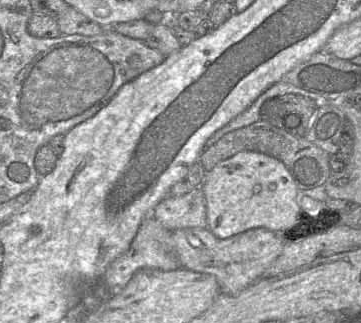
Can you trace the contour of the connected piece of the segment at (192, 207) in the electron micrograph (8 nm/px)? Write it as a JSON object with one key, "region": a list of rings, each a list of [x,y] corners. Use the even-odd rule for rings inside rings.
{"region":[[[201,187],[179,197],[167,196],[154,208],[153,216],[168,230],[206,228],[206,206]]]}

